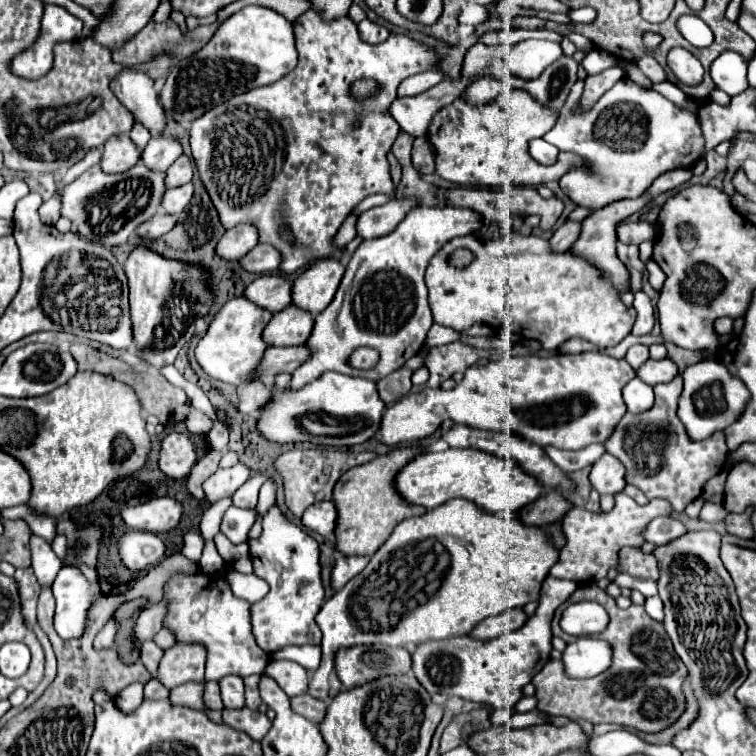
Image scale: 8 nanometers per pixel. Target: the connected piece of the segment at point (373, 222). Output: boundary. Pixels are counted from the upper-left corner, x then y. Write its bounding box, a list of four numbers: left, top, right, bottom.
[357,199,415,239]

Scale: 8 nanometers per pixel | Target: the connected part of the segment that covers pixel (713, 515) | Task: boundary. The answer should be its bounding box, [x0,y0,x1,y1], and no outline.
[699,503,727,523]

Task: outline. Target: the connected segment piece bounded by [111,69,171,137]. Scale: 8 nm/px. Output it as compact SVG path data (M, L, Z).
M123 69L113 81L111 81L111 91L115 93L115 97L133 113L135 121L145 125L145 129L149 129L149 133L165 133L167 137L169 131L167 131L167 117L163 113L163 107L159 105L159 99L157 99L157 91L153 89L153 81L141 73L141 71L133 71L133 69Z

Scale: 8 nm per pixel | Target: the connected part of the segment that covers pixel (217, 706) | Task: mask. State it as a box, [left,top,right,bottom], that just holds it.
[203,681,224,710]

